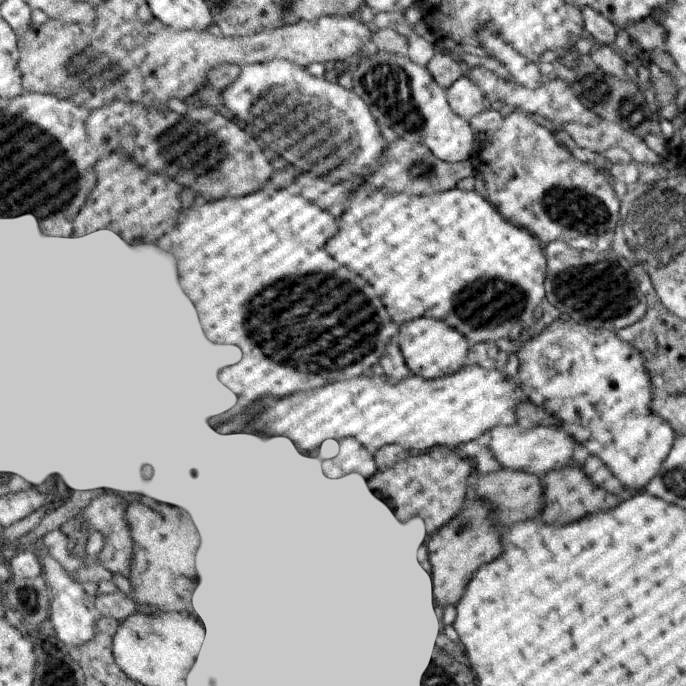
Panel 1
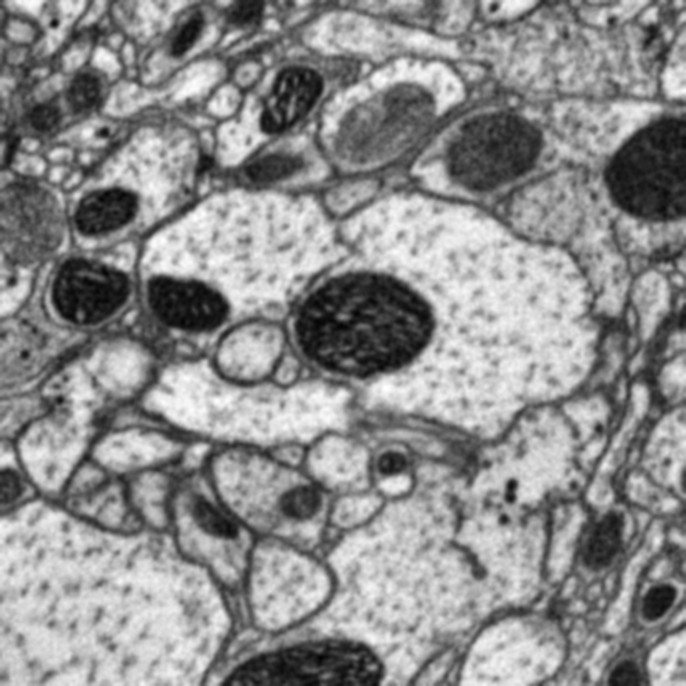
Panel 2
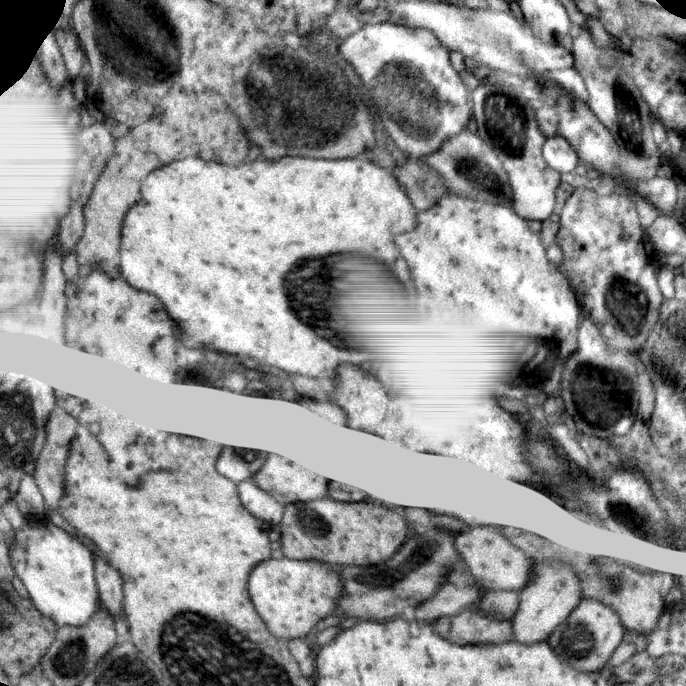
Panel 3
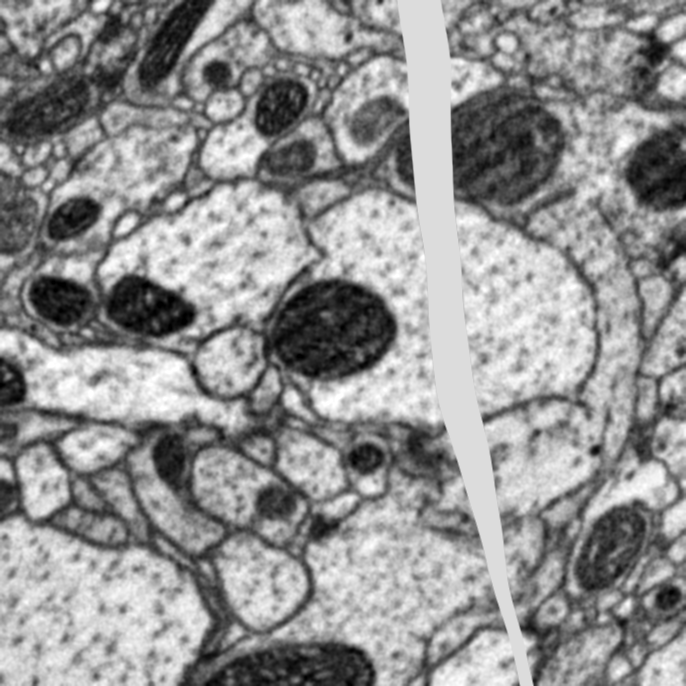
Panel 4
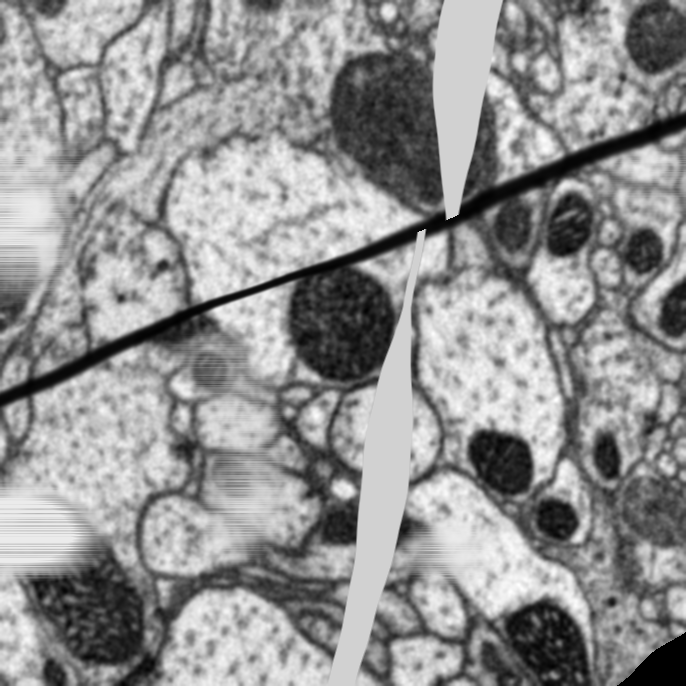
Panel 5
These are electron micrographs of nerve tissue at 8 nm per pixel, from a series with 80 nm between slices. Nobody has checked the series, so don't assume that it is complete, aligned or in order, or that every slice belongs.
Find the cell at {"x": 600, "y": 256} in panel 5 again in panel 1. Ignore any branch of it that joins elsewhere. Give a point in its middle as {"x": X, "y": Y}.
{"x": 466, "y": 100}

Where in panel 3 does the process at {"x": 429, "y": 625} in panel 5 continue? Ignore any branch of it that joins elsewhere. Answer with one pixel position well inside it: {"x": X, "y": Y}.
{"x": 493, "y": 562}

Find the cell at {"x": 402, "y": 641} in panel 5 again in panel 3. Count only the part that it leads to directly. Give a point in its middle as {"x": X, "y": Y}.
{"x": 550, "y": 594}

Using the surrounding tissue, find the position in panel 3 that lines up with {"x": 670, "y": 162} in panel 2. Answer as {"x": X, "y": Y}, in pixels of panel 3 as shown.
{"x": 133, "y": 23}

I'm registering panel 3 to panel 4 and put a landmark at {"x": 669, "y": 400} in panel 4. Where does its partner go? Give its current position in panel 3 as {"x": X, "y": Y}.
{"x": 39, "y": 240}

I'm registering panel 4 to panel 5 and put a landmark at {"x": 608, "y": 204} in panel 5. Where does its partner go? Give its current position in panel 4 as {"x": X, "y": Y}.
{"x": 274, "y": 70}

